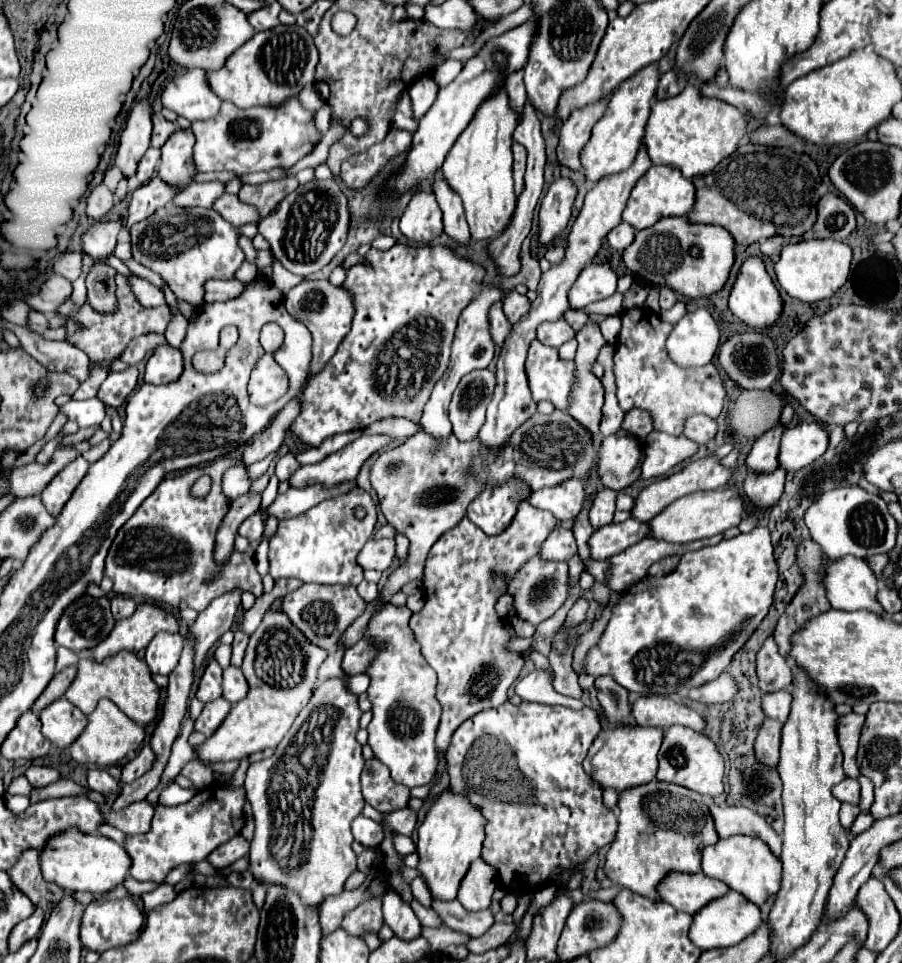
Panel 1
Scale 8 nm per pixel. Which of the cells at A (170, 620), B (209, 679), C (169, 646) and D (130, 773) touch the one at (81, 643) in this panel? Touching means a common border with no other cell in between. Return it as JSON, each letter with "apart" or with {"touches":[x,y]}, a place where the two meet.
{"A":{"touches":[105,638]},"B":"apart","C":"apart","D":"apart"}

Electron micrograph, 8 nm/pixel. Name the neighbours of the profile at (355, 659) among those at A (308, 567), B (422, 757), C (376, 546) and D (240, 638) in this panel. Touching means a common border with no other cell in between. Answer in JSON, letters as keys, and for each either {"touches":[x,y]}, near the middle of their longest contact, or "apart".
{"A":"apart","B":{"touches":[372,660]},"C":"apart","D":"apart"}

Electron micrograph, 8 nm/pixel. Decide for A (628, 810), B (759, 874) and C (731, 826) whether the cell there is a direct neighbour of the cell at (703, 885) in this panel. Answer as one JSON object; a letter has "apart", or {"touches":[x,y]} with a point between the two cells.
{"A":{"touches":[670,871]},"B":{"touches":[716,878]},"C":"apart"}

